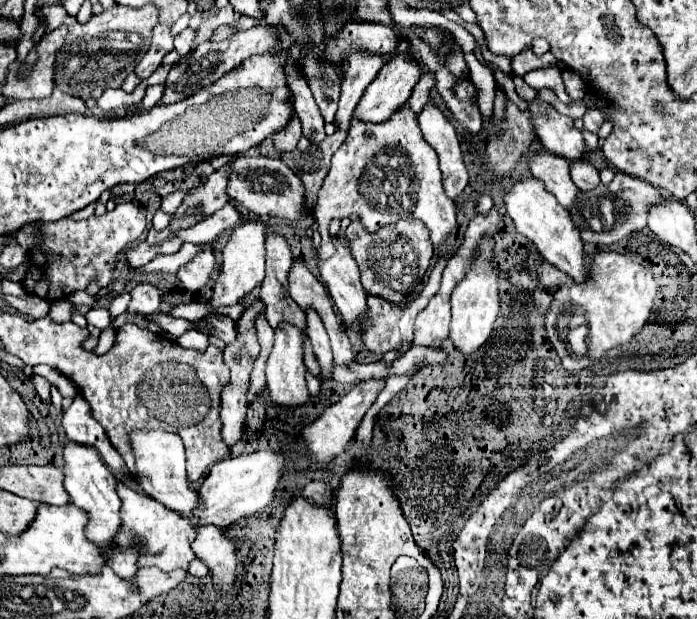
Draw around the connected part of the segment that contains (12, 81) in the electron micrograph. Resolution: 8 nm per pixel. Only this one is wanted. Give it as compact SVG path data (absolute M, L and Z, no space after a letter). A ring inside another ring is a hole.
M66 28L48 32L34 46L26 60L16 60L8 66L8 76L2 86L2 94L12 100L46 98L54 88L54 58L56 50L64 44Z

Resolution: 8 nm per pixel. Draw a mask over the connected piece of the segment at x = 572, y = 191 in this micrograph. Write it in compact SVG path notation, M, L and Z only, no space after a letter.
M538 152L534 156L530 156L528 160L528 168L530 174L534 178L540 178L544 182L544 188L556 196L556 200L564 206L564 208L572 208L576 194L580 192L572 178L570 178L570 170L568 170L568 160L550 152Z

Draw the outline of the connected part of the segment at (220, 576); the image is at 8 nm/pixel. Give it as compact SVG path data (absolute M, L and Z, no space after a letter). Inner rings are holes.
M204 526L192 544L196 556L210 568L214 584L218 584L220 594L234 590L236 580L236 554L234 544L224 536L222 530Z

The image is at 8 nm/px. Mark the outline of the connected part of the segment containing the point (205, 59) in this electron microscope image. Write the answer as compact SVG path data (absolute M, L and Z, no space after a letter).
M256 26L246 30L246 32L238 32L238 34L230 36L230 38L226 38L226 40L220 40L220 42L204 42L194 50L190 60L186 60L184 64L178 64L178 66L174 66L170 70L170 74L166 78L166 90L164 90L162 98L160 98L160 104L180 102L180 100L196 94L204 86L216 82L226 72L230 72L236 66L240 66L248 56L270 52L274 48L276 48L276 36L272 36L272 32L268 32L268 28L256 28Z

